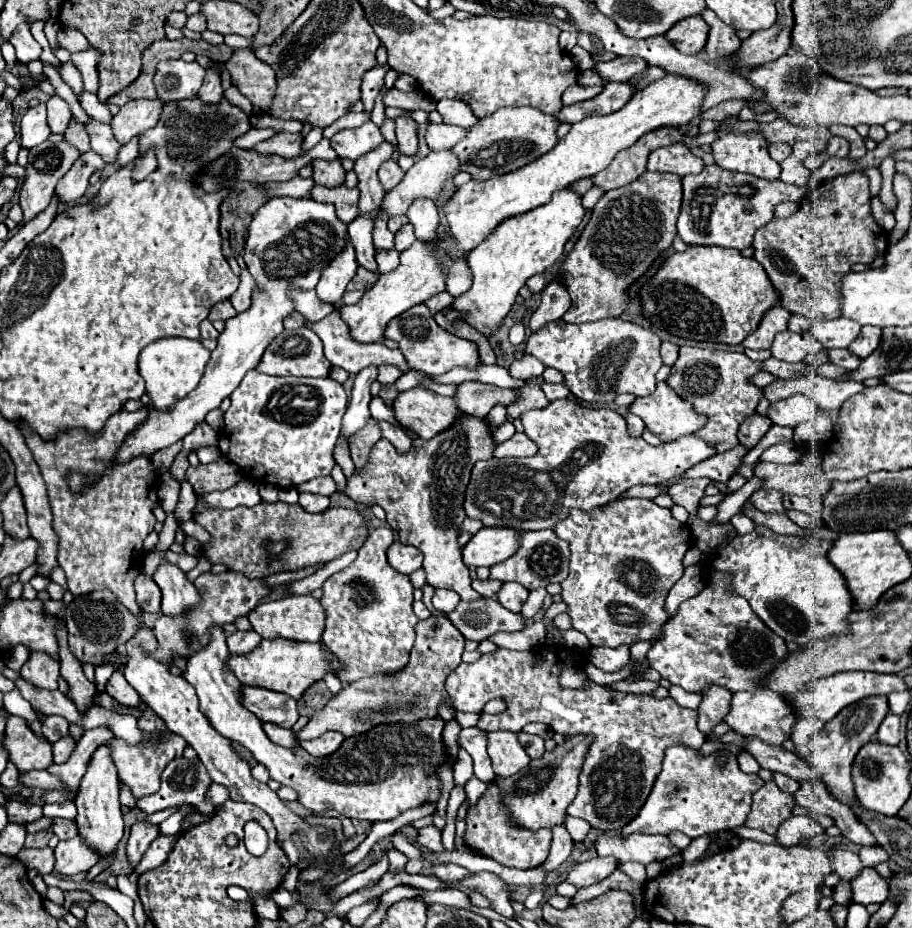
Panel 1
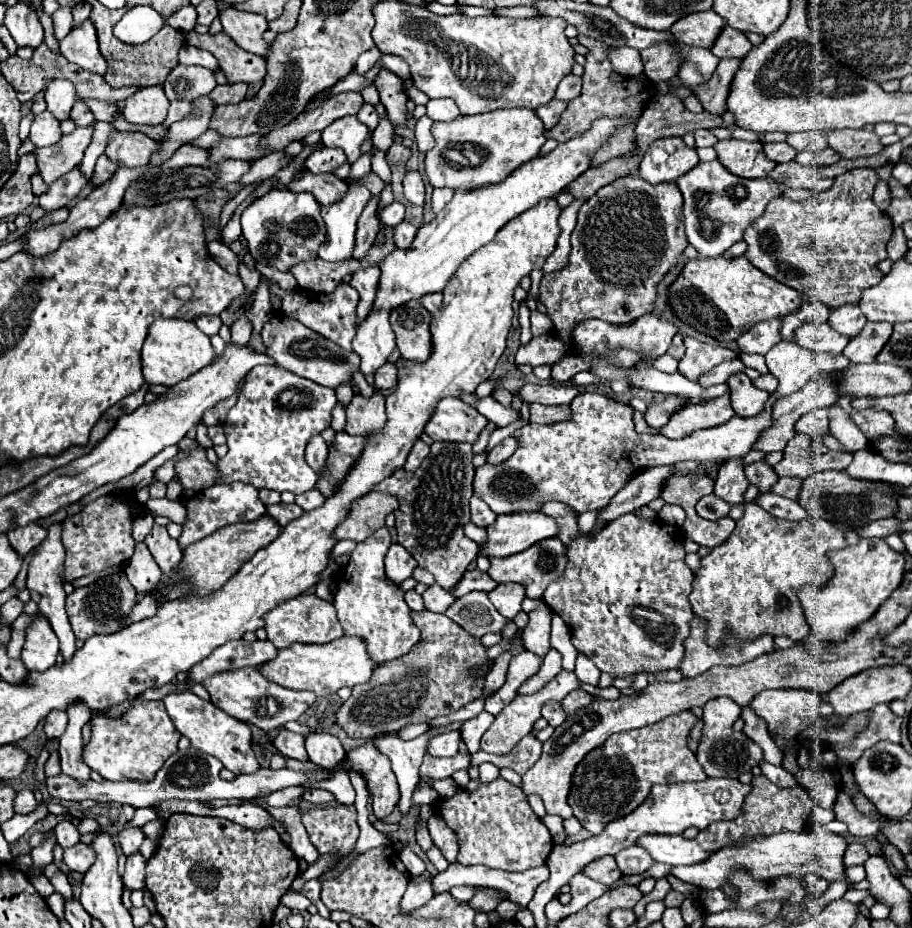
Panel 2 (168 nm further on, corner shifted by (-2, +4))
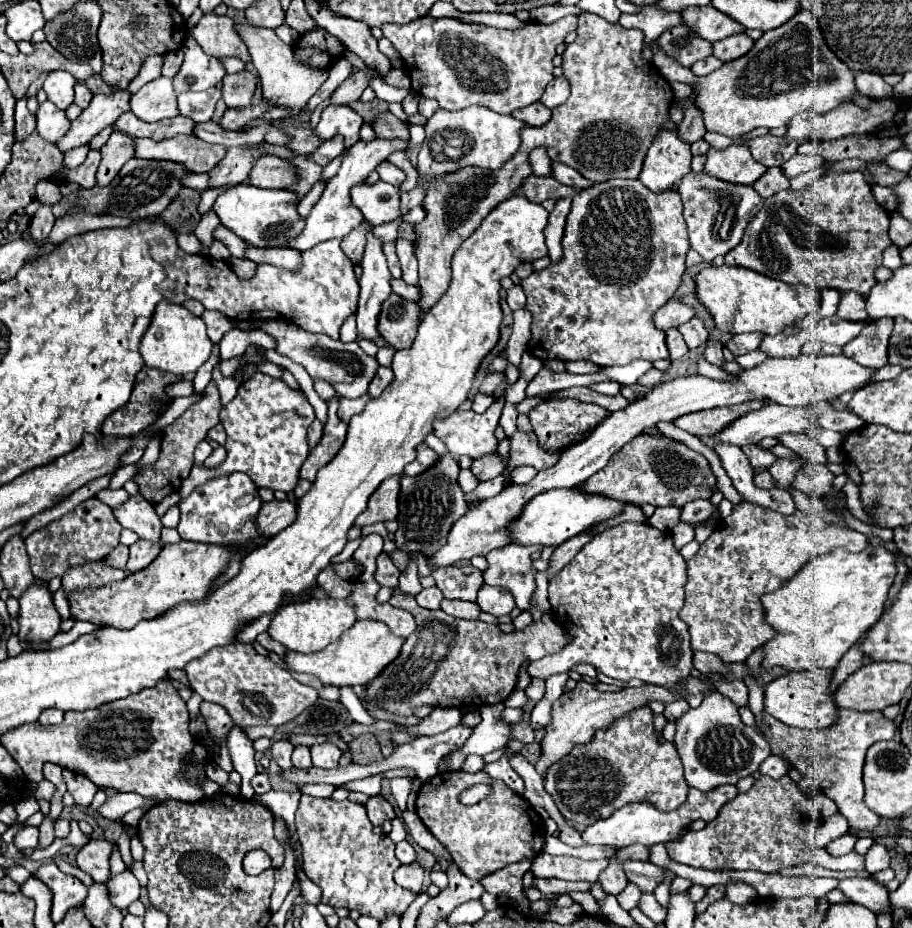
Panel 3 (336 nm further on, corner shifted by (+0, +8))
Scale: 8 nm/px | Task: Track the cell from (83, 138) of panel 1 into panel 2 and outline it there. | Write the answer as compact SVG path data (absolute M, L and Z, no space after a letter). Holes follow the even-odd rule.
M76 99L70 117L76 121L78 127L86 127L86 125L92 125L94 123L94 115L92 115L92 111L88 109L88 105L82 99Z

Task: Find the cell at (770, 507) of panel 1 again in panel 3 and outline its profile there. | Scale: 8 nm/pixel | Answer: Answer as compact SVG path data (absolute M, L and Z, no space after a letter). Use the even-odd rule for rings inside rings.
M744 445L742 451L744 451L744 455L748 457L748 461L750 461L750 465L752 465L754 471L768 469L768 467L776 461L776 457L774 457L770 451L760 449L758 445Z

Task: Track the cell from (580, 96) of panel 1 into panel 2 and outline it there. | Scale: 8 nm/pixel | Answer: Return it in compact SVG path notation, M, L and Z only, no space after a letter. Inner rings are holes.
M566 75L560 83L558 83L558 89L556 89L556 99L562 99L562 101L572 101L574 97L578 97L582 89L582 81L580 77L576 75Z

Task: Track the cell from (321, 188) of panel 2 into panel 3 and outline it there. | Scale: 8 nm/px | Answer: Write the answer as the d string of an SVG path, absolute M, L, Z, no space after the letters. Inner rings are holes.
M268 155L256 161L256 169L252 169L250 183L256 187L270 187L270 189L286 189L298 183L296 167L280 157Z

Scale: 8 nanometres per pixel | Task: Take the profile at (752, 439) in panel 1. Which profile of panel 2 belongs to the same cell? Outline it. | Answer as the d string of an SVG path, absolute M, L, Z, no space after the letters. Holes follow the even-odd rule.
M734 373L726 385L730 387L730 397L732 397L732 407L736 409L736 415L740 417L754 417L762 413L764 403L768 401L770 393L760 391L752 385L752 381L744 373Z

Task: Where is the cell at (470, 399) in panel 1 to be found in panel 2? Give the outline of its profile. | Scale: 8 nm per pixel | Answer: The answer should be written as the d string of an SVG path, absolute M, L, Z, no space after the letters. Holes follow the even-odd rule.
M538 383L538 385L524 385L520 389L522 401L528 403L542 403L542 405L570 405L570 401L580 391L574 385L550 385L550 383Z

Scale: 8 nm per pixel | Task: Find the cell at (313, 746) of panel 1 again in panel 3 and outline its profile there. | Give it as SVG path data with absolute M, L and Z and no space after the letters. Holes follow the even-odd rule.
M322 743L322 745L312 745L312 763L314 767L322 767L322 769L332 769L338 765L340 761L340 749L332 743Z

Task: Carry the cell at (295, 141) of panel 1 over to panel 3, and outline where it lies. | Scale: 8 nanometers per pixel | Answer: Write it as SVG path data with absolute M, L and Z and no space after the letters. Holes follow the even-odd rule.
M176 135L172 139L154 141L150 137L134 139L136 159L166 159L188 165L194 173L206 173L216 167L216 163L226 155L224 145L206 143L192 135Z

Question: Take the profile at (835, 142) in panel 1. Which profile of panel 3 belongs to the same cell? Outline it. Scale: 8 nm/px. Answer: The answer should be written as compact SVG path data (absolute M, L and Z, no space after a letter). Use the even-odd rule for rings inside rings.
M796 155L792 157L790 161L786 161L782 165L784 173L788 173L788 177L796 177L800 173L806 173L806 171L812 171L816 165L822 163L822 157L820 155Z

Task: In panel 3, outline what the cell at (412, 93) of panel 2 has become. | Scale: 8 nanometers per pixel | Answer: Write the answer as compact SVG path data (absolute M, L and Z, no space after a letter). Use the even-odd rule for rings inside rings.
M400 67L400 69L392 69L392 71L388 73L386 83L388 83L388 85L392 85L392 87L410 89L410 77L408 77L408 73L406 73L402 67Z

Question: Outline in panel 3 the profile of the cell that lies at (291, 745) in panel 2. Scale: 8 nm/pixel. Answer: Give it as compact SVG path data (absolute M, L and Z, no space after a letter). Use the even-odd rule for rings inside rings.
M296 745L296 747L294 747L294 753L292 753L292 763L294 763L298 769L308 769L308 767L312 767L310 749L304 747L304 745Z

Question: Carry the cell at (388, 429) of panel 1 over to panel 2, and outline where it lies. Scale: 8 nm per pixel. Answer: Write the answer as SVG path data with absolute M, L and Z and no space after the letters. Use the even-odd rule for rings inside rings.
M418 439L418 441L414 443L410 455L408 455L408 461L406 461L404 469L406 469L406 471L414 471L414 469L418 469L420 463L428 457L428 453L430 453L430 447L428 447L422 439Z

